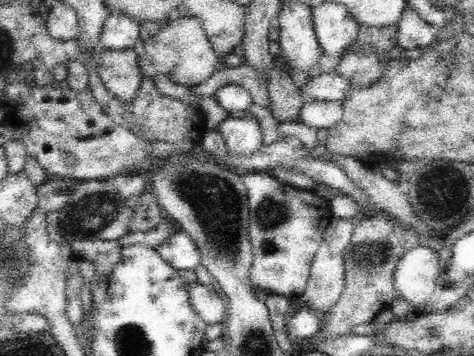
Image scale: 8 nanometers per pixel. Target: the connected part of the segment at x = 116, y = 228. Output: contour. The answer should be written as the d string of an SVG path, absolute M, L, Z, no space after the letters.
M84 180L70 190L70 204L60 210L58 230L68 244L74 240L119 240L129 231L134 209L126 207L124 198L108 185L108 180Z

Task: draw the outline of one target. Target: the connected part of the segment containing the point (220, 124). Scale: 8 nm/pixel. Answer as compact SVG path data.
M226 115L212 123L222 135L227 152L230 154L252 154L262 143L262 129L254 118L242 115Z

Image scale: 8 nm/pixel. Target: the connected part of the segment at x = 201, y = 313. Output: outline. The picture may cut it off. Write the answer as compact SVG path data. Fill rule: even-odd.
M202 283L189 286L189 301L196 315L208 326L218 324L228 316L227 301L222 294L210 291Z

